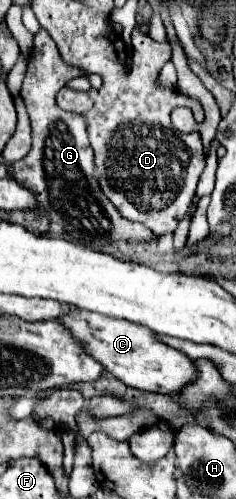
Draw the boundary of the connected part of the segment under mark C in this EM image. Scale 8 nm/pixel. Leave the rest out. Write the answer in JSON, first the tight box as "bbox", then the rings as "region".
{"bbox":[62,312,198,394],"region":[[[78,312],[74,314],[74,318],[64,318],[62,320],[64,326],[68,326],[68,330],[74,334],[74,338],[78,338],[84,346],[86,352],[96,358],[98,362],[102,362],[102,366],[106,366],[106,370],[116,376],[118,380],[122,380],[126,386],[144,390],[144,392],[158,392],[158,394],[180,394],[190,382],[196,382],[198,378],[198,370],[194,366],[194,362],[184,356],[182,352],[162,344],[156,340],[156,334],[152,330],[146,330],[146,326],[134,326],[134,322],[126,322],[126,320],[118,320],[118,318],[110,318],[110,316],[102,316],[102,314],[92,314],[92,312]]]}

